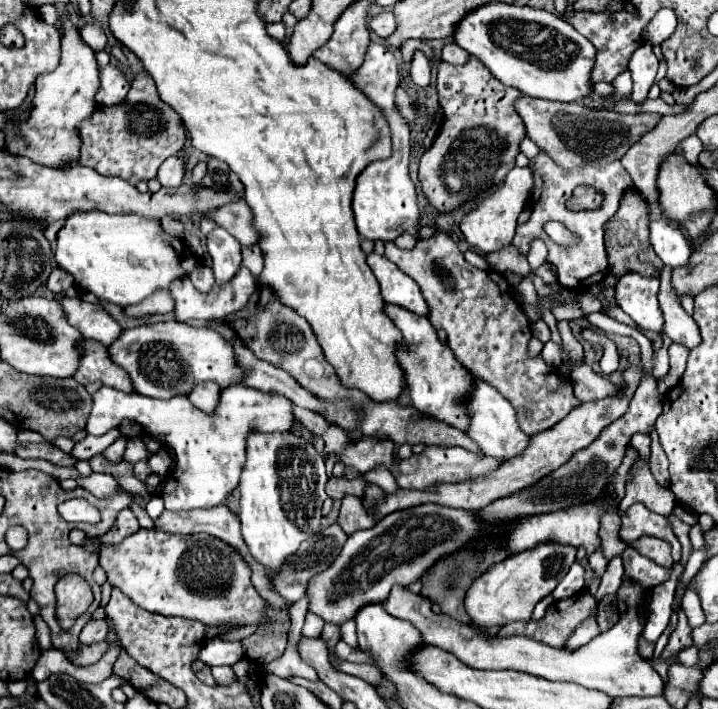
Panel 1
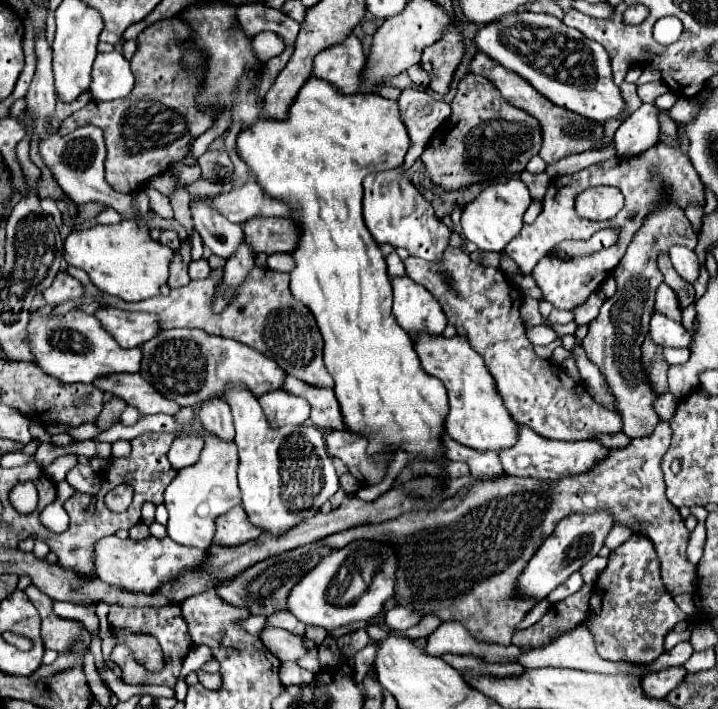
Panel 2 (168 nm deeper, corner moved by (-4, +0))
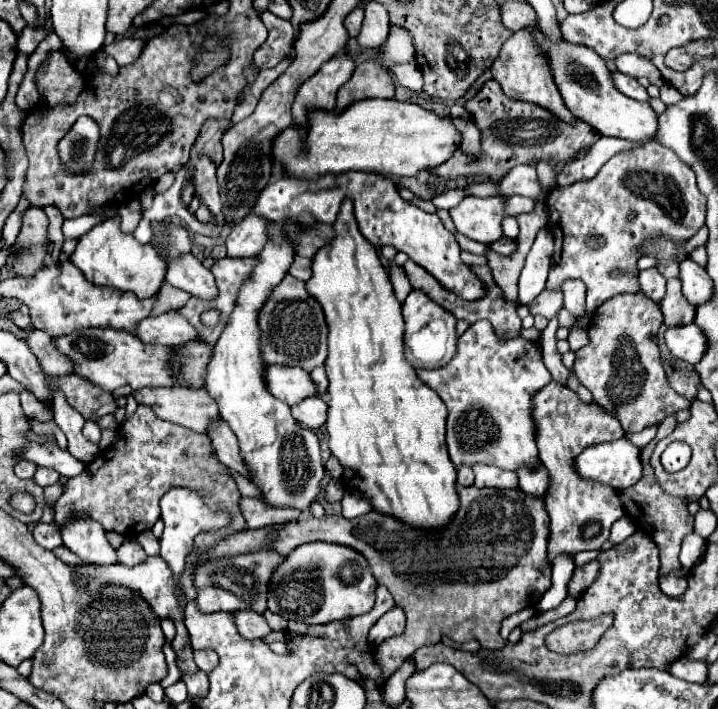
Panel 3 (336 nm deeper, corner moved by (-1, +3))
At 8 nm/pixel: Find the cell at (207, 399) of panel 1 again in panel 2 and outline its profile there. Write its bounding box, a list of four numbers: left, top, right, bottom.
[198,398,234,440]

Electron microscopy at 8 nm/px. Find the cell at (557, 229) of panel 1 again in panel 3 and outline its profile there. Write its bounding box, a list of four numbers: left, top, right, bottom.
[502,217,519,239]

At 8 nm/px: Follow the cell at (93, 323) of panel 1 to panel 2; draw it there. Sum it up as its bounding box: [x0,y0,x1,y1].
[94,306,158,348]

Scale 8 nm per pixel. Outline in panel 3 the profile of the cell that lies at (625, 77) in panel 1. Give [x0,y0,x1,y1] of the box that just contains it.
[615,53,665,87]

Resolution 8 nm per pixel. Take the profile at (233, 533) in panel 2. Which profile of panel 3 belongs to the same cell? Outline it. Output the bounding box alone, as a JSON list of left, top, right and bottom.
[241,499,303,529]

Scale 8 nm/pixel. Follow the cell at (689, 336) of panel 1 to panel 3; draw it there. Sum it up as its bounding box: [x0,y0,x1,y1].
[639,267,665,301]

